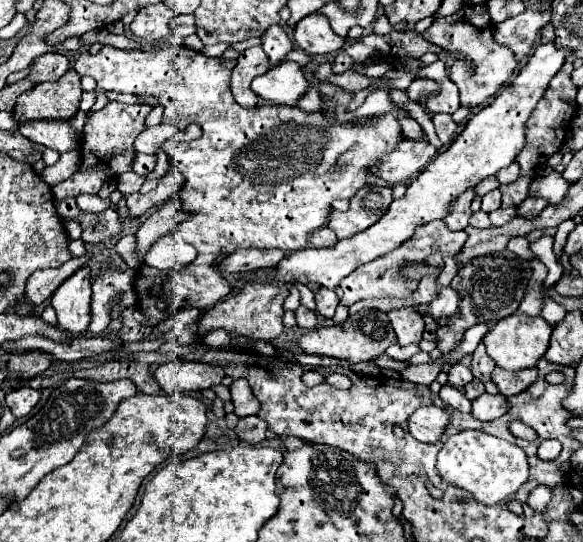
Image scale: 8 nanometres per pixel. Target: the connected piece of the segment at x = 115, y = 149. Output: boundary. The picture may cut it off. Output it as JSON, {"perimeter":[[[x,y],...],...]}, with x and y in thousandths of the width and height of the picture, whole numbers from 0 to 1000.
{"perimeter":[[[189,186],[178,201],[165,205],[149,223],[148,208],[136,203],[117,225],[134,244],[141,242],[141,304],[137,312],[117,327],[113,334],[89,345],[89,360],[94,369],[106,369],[113,363],[134,363],[141,356],[165,360],[178,334],[189,327],[202,327],[213,315],[223,315],[223,301],[233,286],[230,279],[230,256],[247,242],[247,220],[257,208],[257,194],[213,194]]]}

